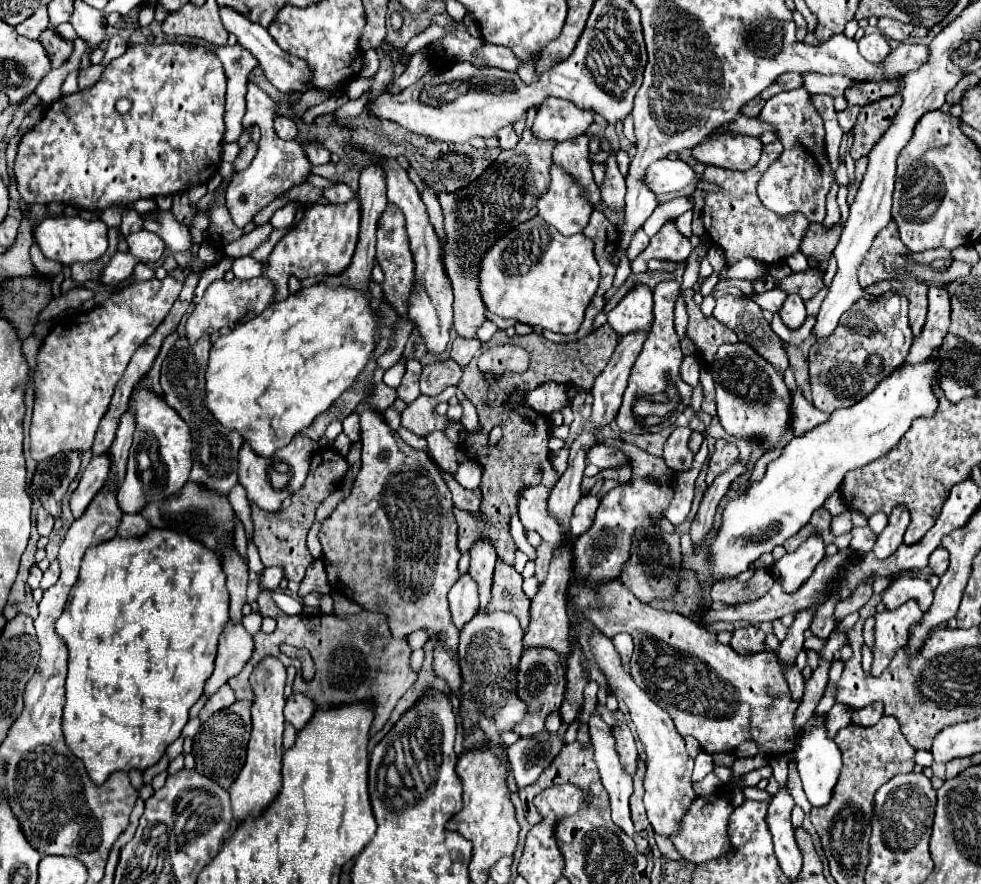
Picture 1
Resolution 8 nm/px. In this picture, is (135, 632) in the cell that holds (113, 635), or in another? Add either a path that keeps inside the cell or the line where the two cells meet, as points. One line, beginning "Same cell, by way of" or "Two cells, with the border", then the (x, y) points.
Same cell, by way of (118, 641)

